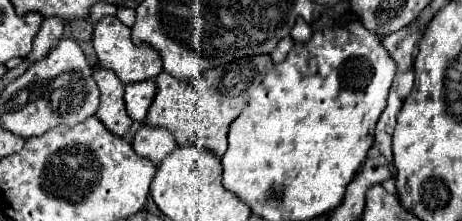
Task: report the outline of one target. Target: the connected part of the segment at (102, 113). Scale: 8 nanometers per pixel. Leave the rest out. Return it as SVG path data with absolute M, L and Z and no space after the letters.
M95 67L93 77L95 77L95 81L97 81L99 89L101 89L101 107L97 111L97 117L103 121L103 125L111 133L123 137L129 131L131 123L133 123L131 117L125 111L125 101L123 101L125 85L109 69Z

